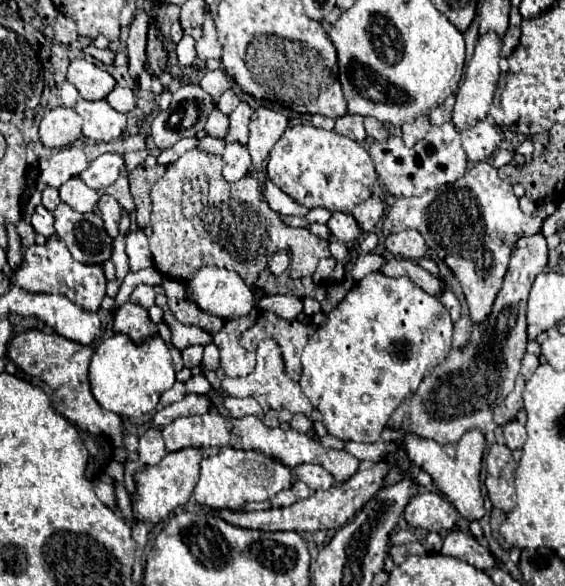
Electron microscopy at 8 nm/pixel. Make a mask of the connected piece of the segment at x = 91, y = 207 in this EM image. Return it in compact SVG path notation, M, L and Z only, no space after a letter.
M72 177L68 183L60 187L60 199L68 207L72 207L78 213L96 211L96 203L100 201L100 193L88 189L78 177Z

